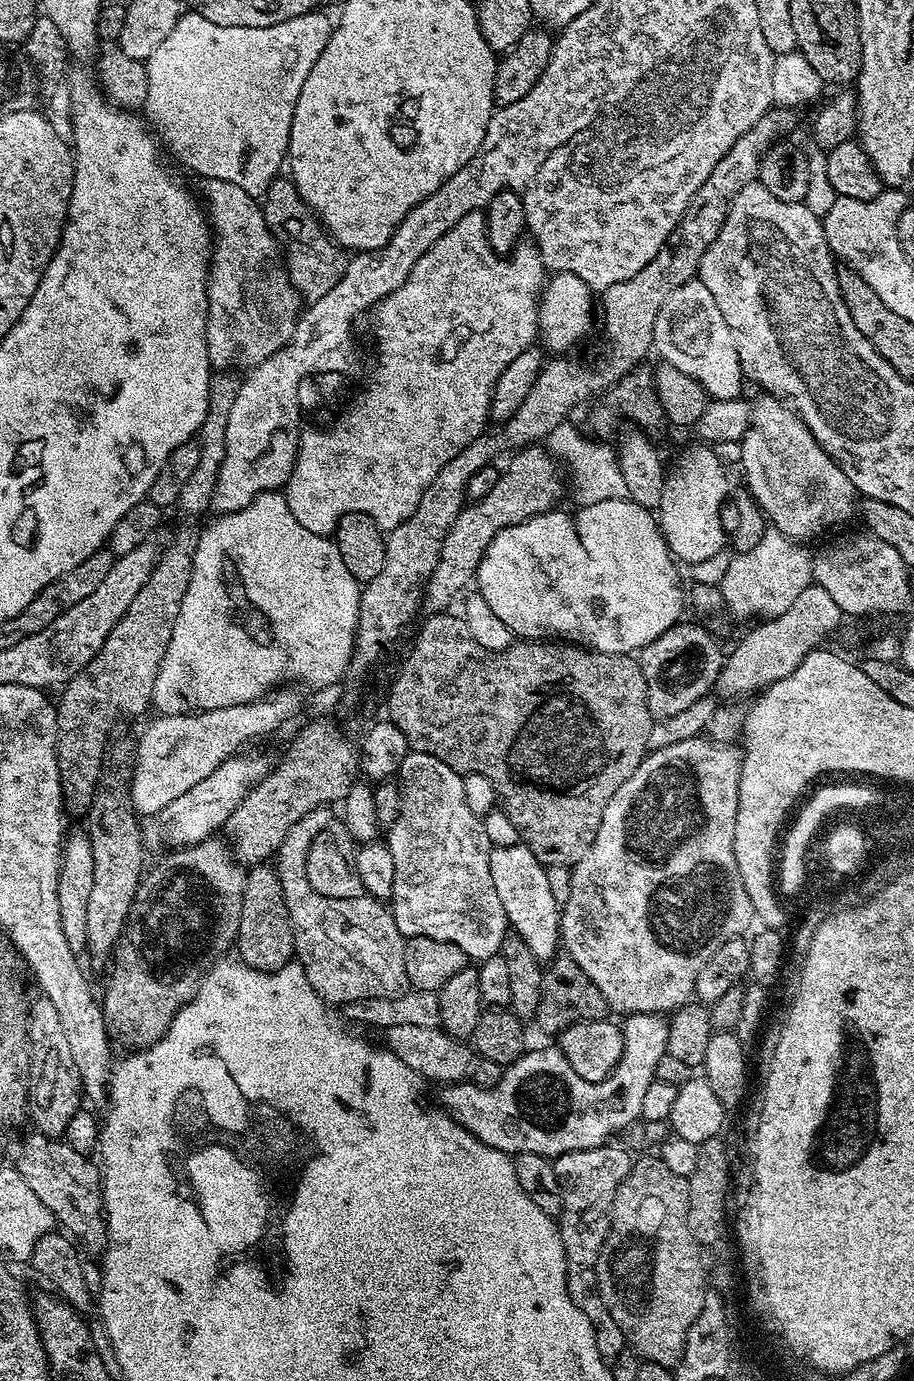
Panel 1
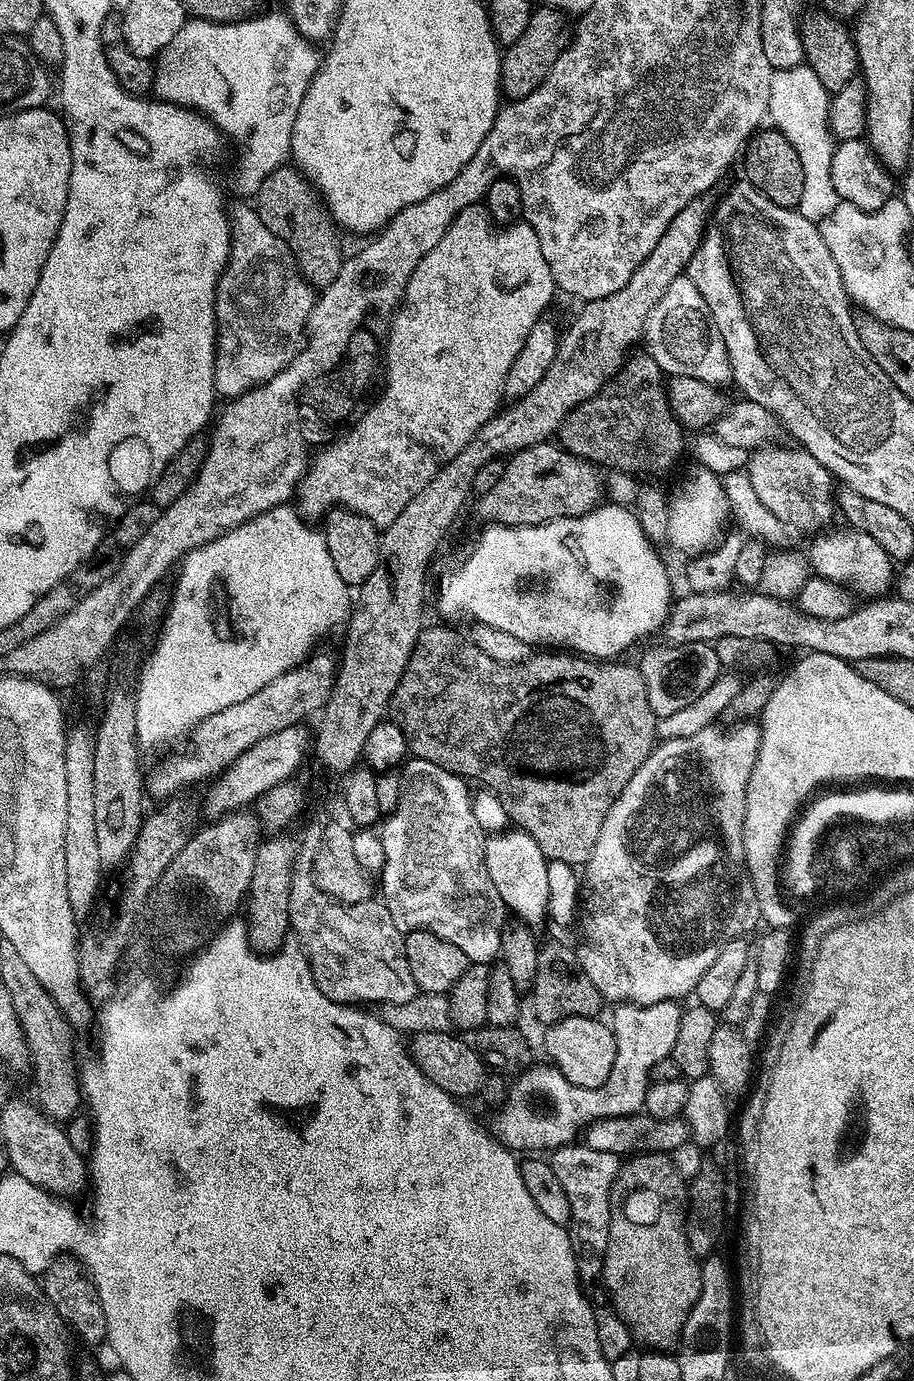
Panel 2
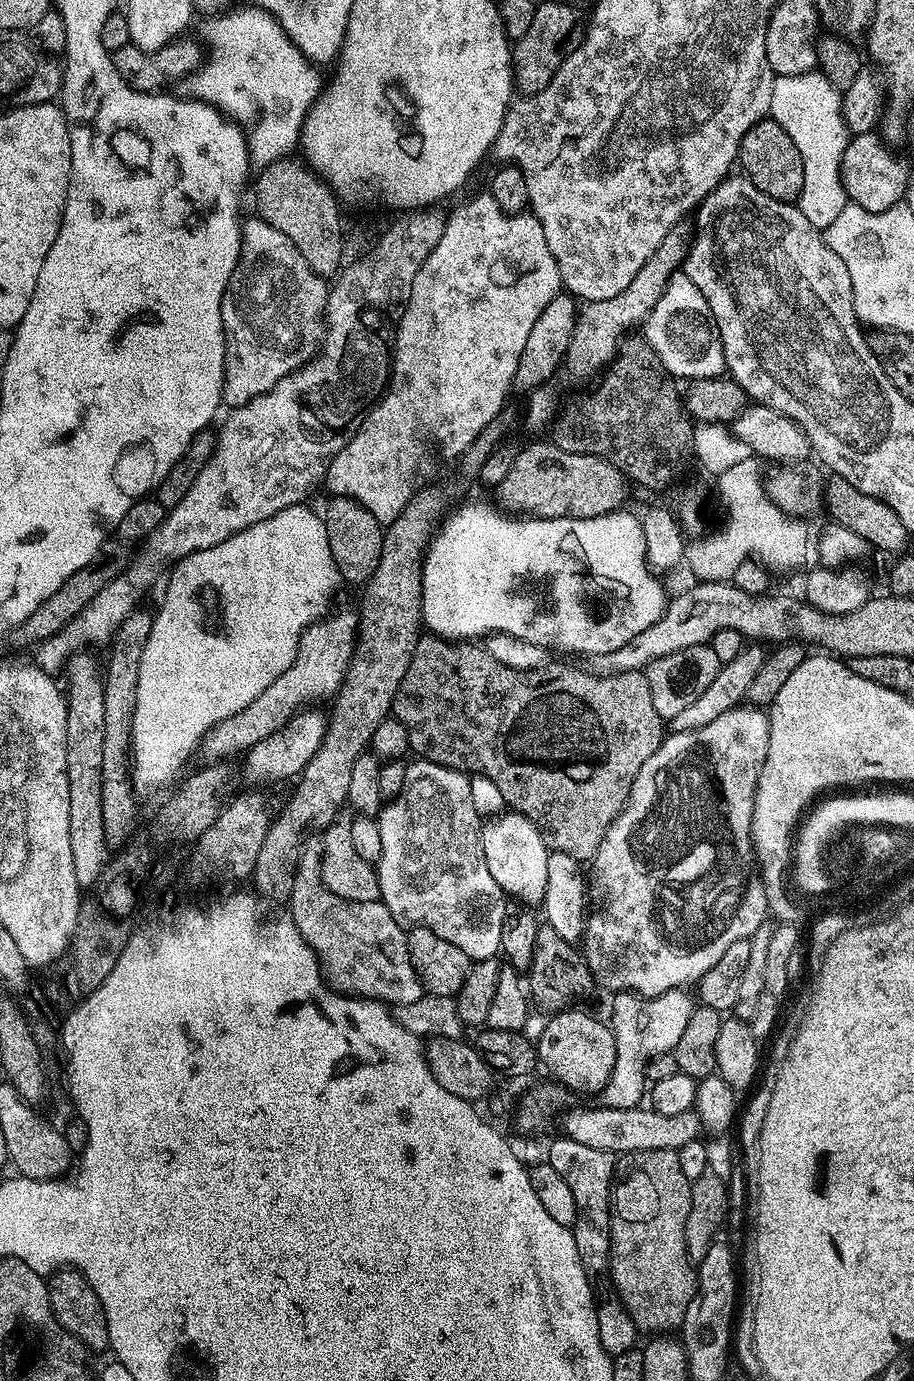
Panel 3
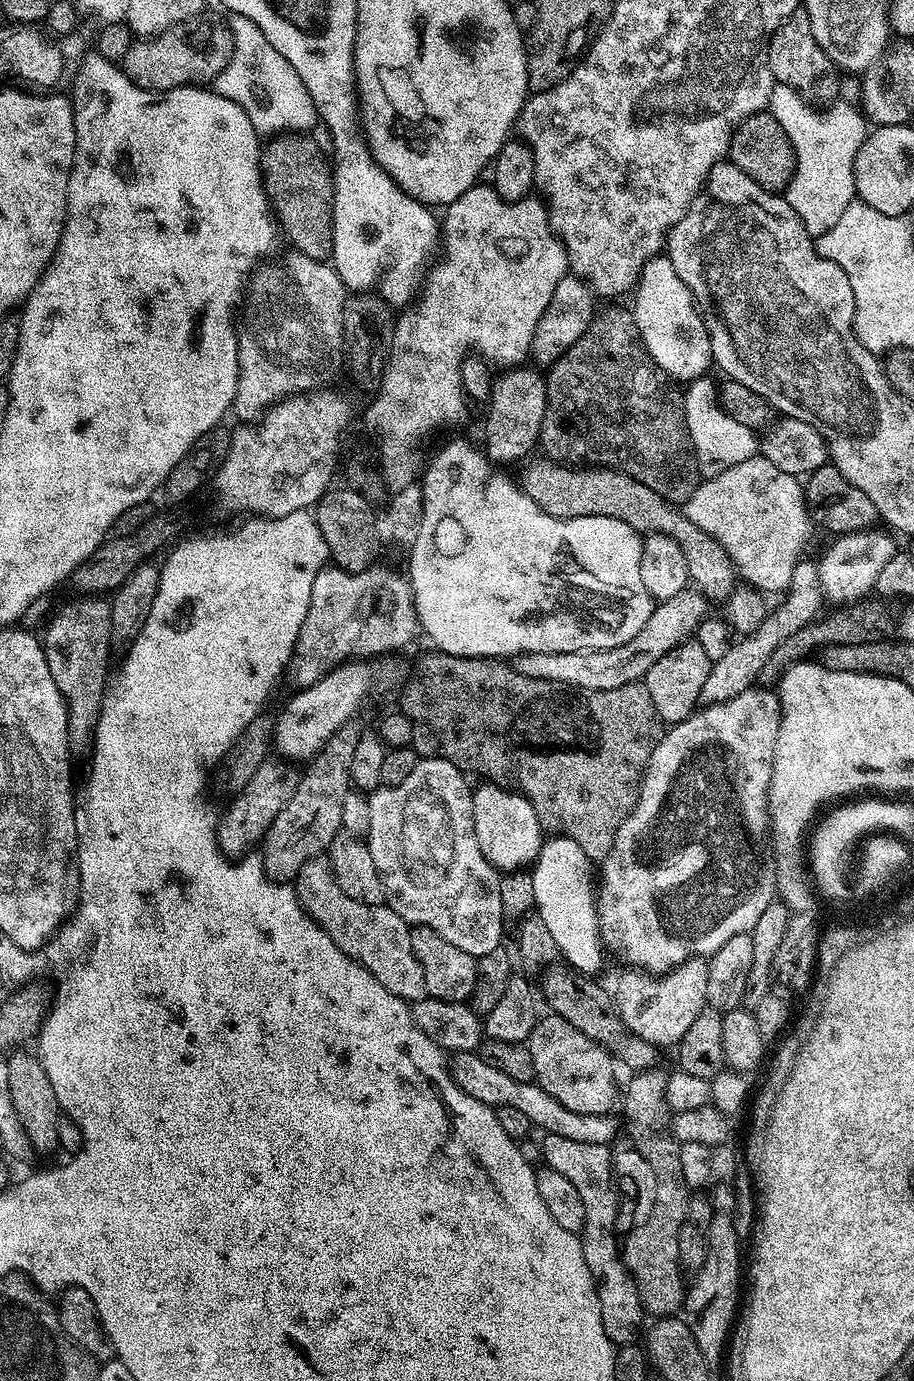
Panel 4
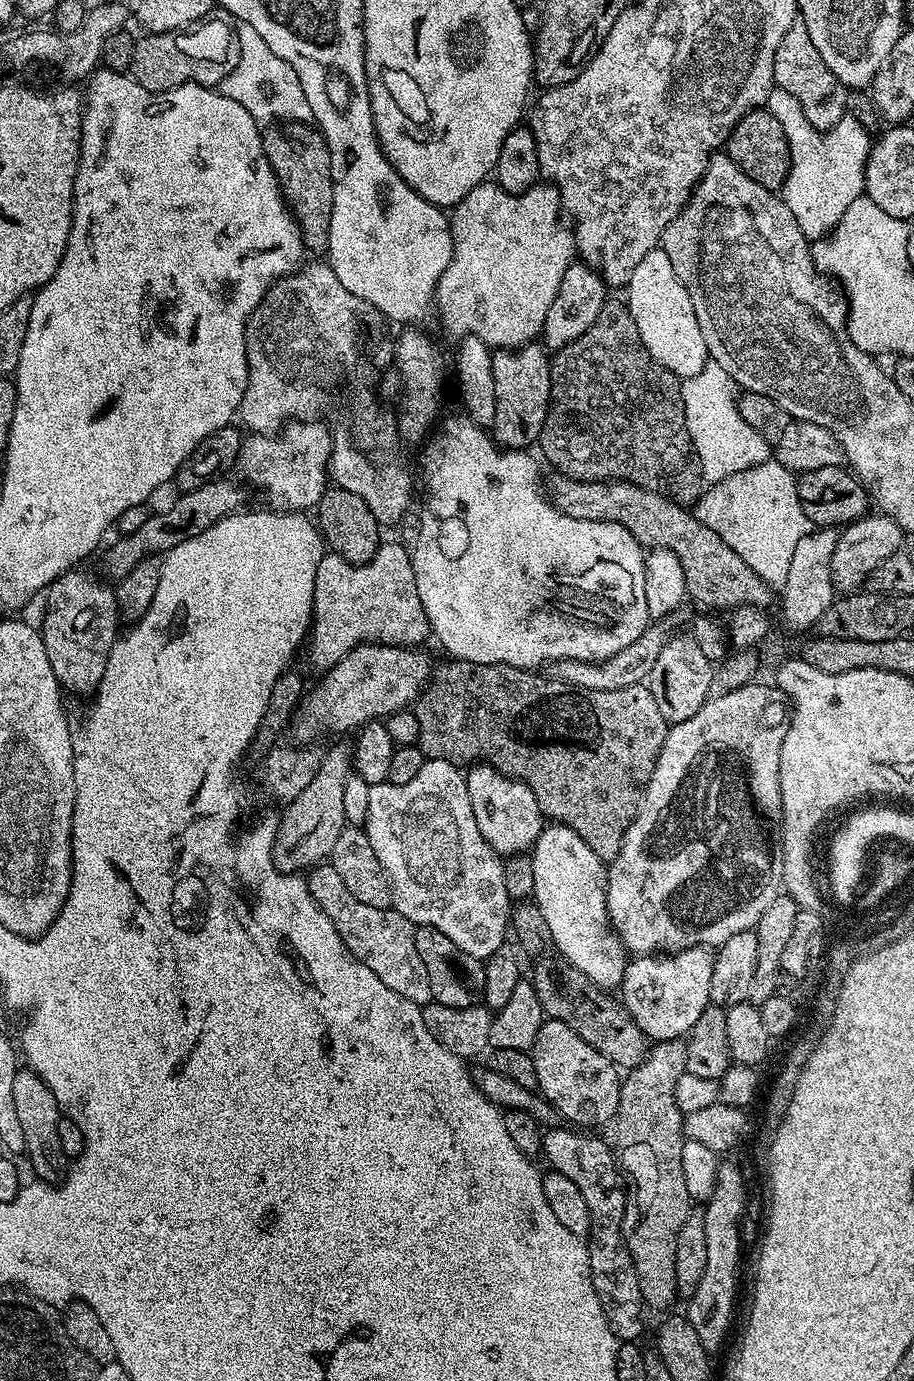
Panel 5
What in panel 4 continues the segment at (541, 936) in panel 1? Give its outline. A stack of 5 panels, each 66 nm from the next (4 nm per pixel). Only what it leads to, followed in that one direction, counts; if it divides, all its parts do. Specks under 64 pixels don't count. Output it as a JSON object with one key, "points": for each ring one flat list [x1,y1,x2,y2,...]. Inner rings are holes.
{"points":[[484,782,481,785,480,789,477,787,472,793,472,809,474,810,474,834,478,838,478,846,482,850,482,854,491,862,492,867,497,870,527,869,535,861,537,854,540,853,540,845,542,843,542,829,538,822,538,814,534,814,534,806,530,806,528,799,520,795,519,792,509,792,507,788,501,788,500,785,491,782]]}

